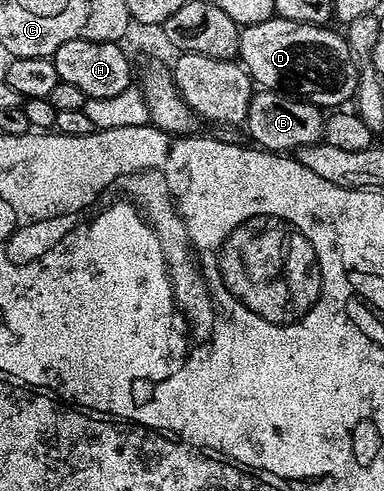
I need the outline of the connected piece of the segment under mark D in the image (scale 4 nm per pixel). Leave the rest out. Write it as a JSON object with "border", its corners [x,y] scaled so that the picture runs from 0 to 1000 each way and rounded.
{"border":[[[711,35],[693,43],[672,43],[672,51],[651,51],[625,59],[625,102],[620,126],[643,145],[659,171],[690,185],[758,187],[773,202],[794,202],[836,222],[885,222],[896,210],[919,200],[932,173],[938,141],[930,114],[906,98],[906,81],[854,51],[831,47],[779,47],[776,43],[745,43],[727,35]]]}

